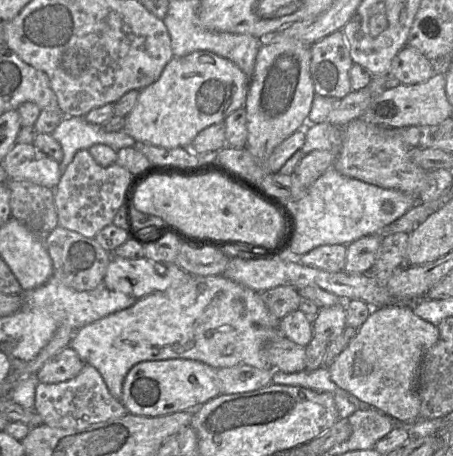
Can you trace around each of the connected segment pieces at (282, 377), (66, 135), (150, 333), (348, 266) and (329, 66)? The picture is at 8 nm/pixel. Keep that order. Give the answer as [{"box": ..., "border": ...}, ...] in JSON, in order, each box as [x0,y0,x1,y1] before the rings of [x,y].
[{"box":[272,367,370,409],"border":[[[321,367],[315,371],[304,370],[296,373],[283,373],[281,371],[275,371],[272,384],[300,386],[318,392],[329,392],[333,395],[347,397],[357,406],[357,409],[367,409],[370,407],[366,403],[361,402],[355,396],[338,387],[332,381],[329,370],[324,367]]]},{"box":[51,116,136,172],"border":[[[84,116],[65,117],[51,135],[63,150],[64,156],[59,162],[62,172],[79,150],[89,149],[95,144],[105,144],[118,151],[133,147],[136,142],[123,130],[107,132],[101,125],[89,123]]]},{"box":[70,275,283,400],"border":[[[223,275],[219,276],[192,276],[185,283],[172,286],[165,291],[155,292],[144,296],[136,301],[131,307],[112,313],[91,324],[77,330],[73,336],[70,346],[80,356],[85,364],[95,367],[102,375],[110,393],[118,400],[121,400],[123,392],[123,382],[129,370],[136,364],[144,361],[161,361],[169,359],[189,359],[203,362],[215,369],[231,368],[237,365],[249,365],[259,369],[271,368],[265,356],[265,345],[273,339],[283,336],[279,329],[280,320],[274,317],[264,303],[260,293],[236,283]]]},{"box":[344,234,382,274],"border":[[[382,234],[364,236],[347,245],[344,270],[351,274],[370,274],[378,255]]]},{"box":[310,30,354,100],"border":[[[342,30],[312,44],[310,53],[315,94],[341,100],[352,91],[349,73],[354,63]]]}]

